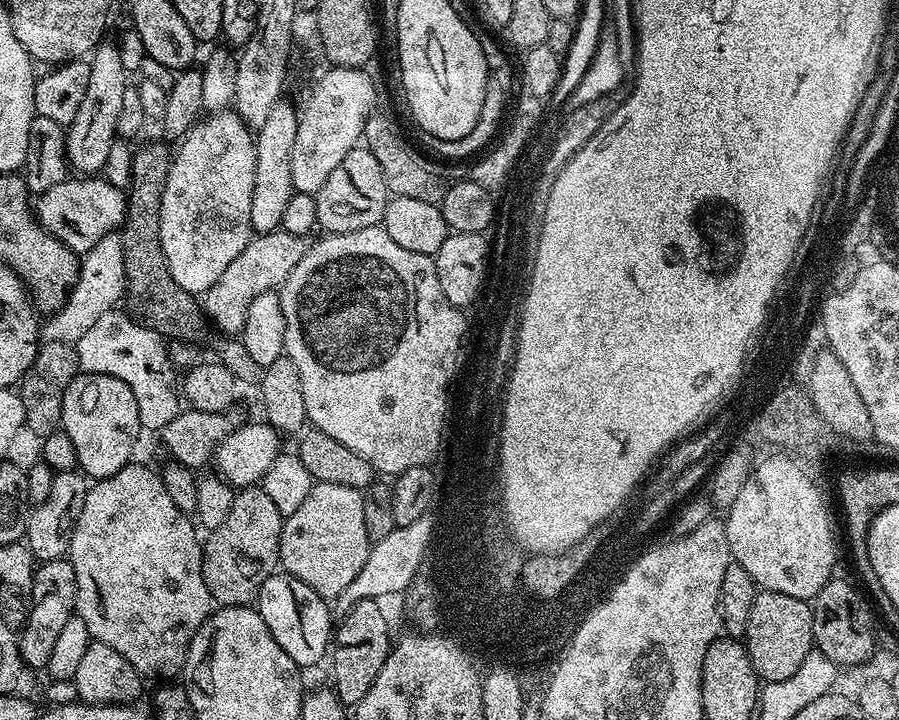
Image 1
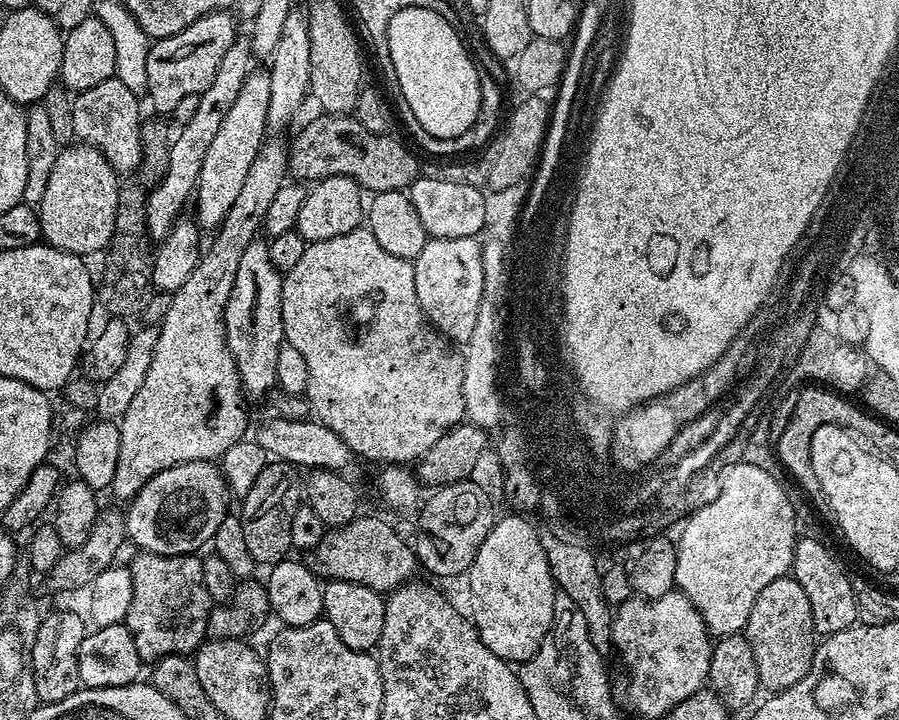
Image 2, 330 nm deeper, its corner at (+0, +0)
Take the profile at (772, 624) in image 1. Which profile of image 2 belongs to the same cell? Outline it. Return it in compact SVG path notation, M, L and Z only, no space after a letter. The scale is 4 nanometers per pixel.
M791 575L782 578L774 578L774 582L769 582L762 589L762 594L754 598L754 606L750 610L746 635L750 646L754 650L754 662L758 662L758 674L761 685L769 693L778 693L794 686L812 668L812 659L818 645L818 633L814 626L814 618L810 614L810 598L806 598L806 590L797 580L793 580Z

